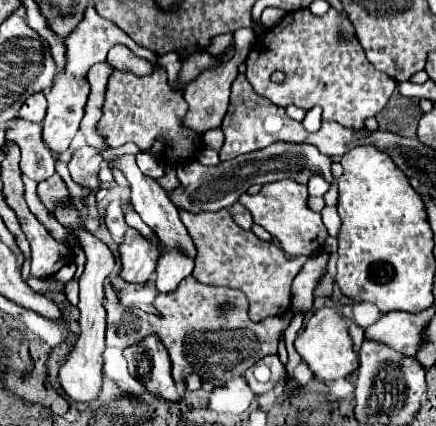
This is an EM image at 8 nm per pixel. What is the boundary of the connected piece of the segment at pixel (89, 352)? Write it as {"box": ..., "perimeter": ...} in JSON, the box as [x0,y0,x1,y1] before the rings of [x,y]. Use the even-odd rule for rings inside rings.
{"box":[59,232,116,404],"perimeter":[[[79,232],[81,248],[87,256],[85,272],[79,280],[79,332],[73,340],[73,346],[65,358],[65,362],[59,368],[59,384],[61,392],[71,398],[73,402],[89,404],[101,396],[103,386],[103,364],[105,364],[105,290],[103,280],[109,276],[109,272],[115,267],[116,261],[109,248],[93,234]]]}

